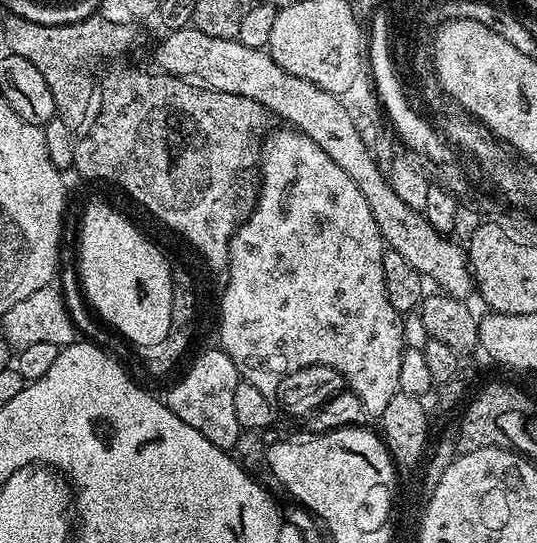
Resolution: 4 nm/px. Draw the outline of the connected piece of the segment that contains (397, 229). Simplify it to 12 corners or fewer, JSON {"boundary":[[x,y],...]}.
{"boundary":[[192,25],[162,72],[247,97],[359,185],[388,250],[446,295],[474,290],[466,248],[391,189],[333,95],[268,50]]}

